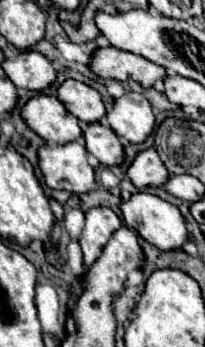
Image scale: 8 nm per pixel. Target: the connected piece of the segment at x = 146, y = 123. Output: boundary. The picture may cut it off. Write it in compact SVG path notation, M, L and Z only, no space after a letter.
M127 92L123 98L117 98L113 110L107 112L107 122L119 136L133 144L145 142L155 128L151 104L137 92Z

